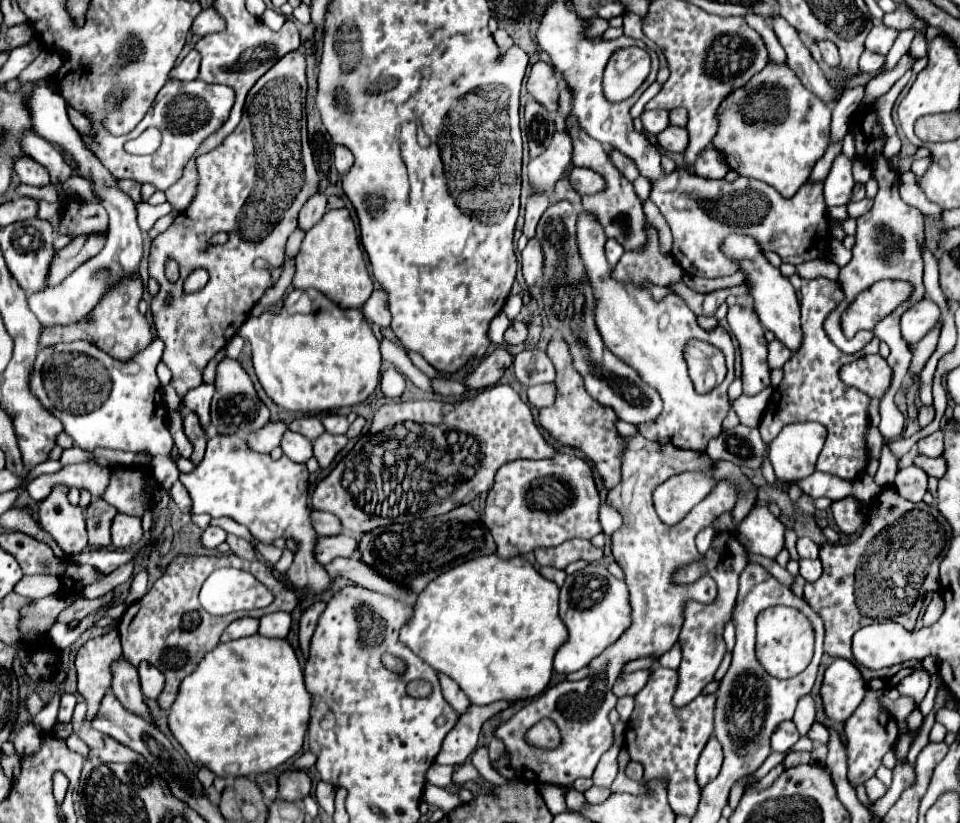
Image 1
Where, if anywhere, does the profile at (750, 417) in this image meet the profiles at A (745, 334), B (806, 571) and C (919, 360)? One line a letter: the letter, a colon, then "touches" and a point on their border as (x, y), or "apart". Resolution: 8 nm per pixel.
A: touches (755, 393)
B: apart
C: apart

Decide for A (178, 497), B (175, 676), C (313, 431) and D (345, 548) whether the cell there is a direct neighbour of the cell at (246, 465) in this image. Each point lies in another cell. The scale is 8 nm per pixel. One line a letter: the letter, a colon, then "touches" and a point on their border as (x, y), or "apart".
A: touches (188, 494)
B: touches (284, 583)
C: apart
D: touches (314, 553)

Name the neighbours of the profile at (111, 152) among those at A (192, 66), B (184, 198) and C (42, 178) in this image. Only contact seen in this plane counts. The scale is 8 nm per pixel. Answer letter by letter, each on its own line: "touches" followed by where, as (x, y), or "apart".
A: touches (182, 80)
B: touches (182, 174)
C: apart

